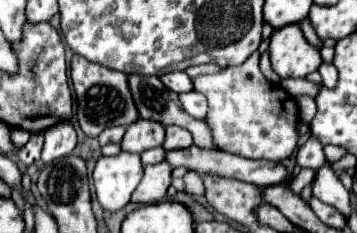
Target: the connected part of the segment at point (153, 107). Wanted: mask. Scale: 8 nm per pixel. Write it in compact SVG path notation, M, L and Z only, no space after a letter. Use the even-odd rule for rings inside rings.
M129 74L127 82L129 82L129 90L131 90L133 102L135 102L141 118L161 122L163 126L169 126L169 124L183 126L193 134L193 142L197 146L213 148L207 124L203 120L191 118L181 108L177 94L167 90L157 76ZM165 90L167 90L167 96L165 96Z

